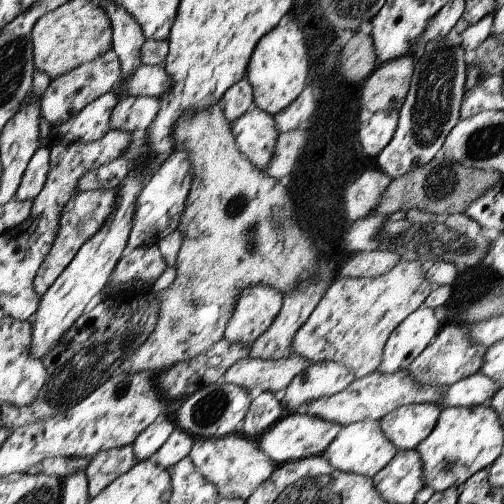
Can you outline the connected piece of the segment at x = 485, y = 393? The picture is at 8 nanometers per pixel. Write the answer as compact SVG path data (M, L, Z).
M478 372L451 384L442 396L444 407L473 407L487 404L502 386L488 376Z

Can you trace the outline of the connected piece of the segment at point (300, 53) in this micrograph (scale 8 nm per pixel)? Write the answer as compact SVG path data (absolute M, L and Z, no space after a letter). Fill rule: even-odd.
M296 20L278 24L256 44L246 69L245 76L253 90L253 104L272 116L286 110L307 85L306 80L310 78L308 64L308 48L306 42L302 46L302 30L298 28Z

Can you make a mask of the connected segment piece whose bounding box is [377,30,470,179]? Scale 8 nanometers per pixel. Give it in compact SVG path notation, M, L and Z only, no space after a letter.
M452 30L440 40L430 40L421 46L424 49L422 57L414 64L414 74L412 74L411 84L406 98L402 103L402 108L398 109L399 122L390 144L384 148L377 156L377 166L391 179L397 179L399 176L410 172L412 169L428 164L430 160L441 150L446 136L454 128L457 122L460 122L459 112L461 102L465 94L466 86L466 61L468 54L461 46L461 38L457 32Z

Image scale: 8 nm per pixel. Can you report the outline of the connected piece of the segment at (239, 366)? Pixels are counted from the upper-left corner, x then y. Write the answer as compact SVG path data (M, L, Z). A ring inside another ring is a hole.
M294 353L282 360L260 360L260 358L240 358L223 374L222 380L251 390L259 387L263 391L284 390L294 376L302 374L311 362Z

